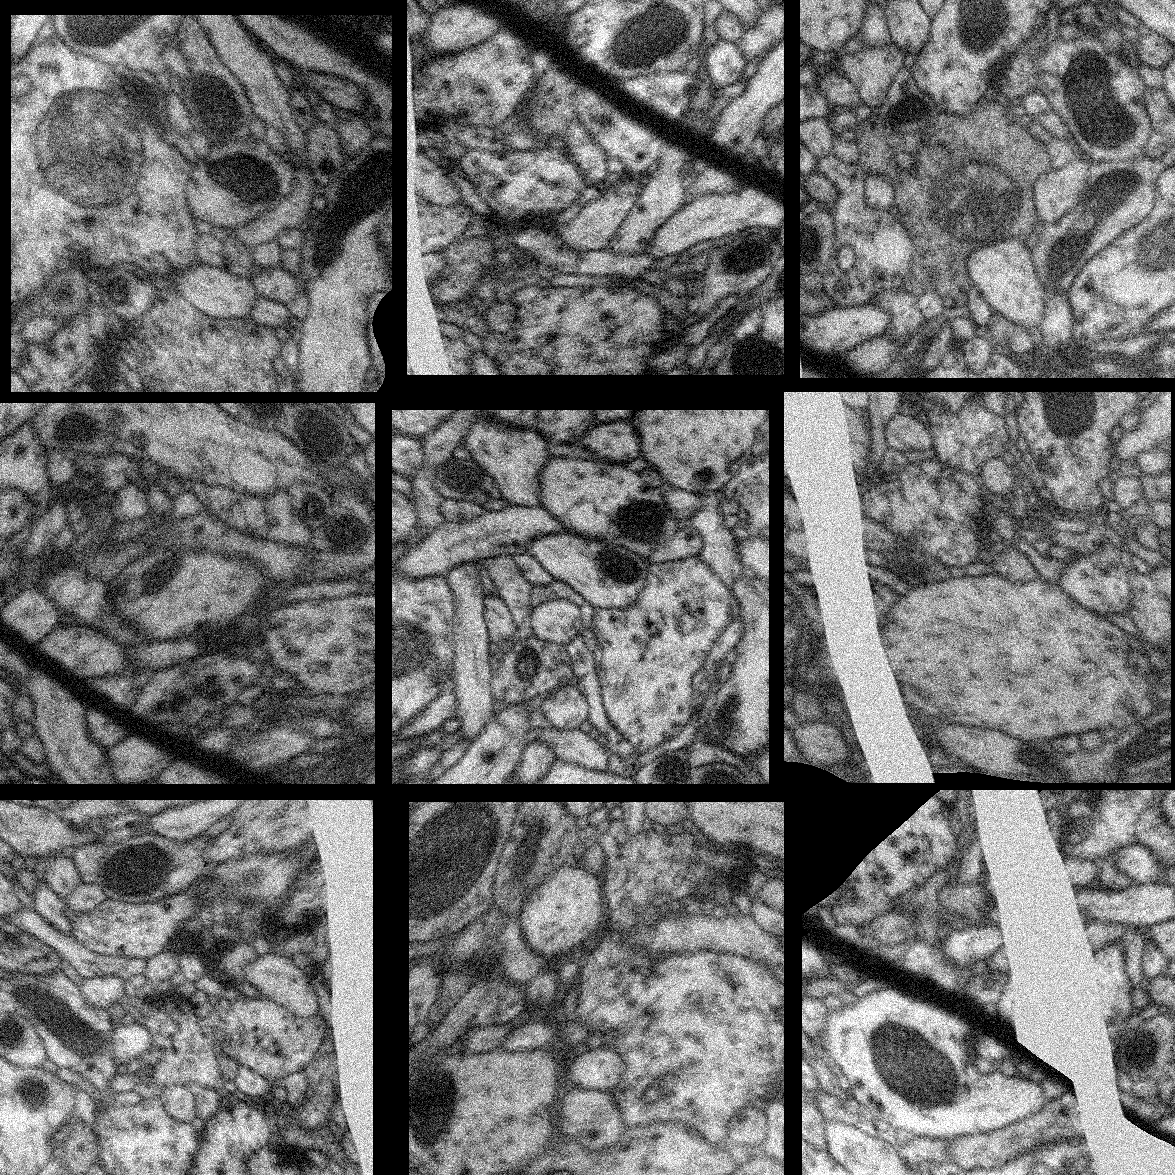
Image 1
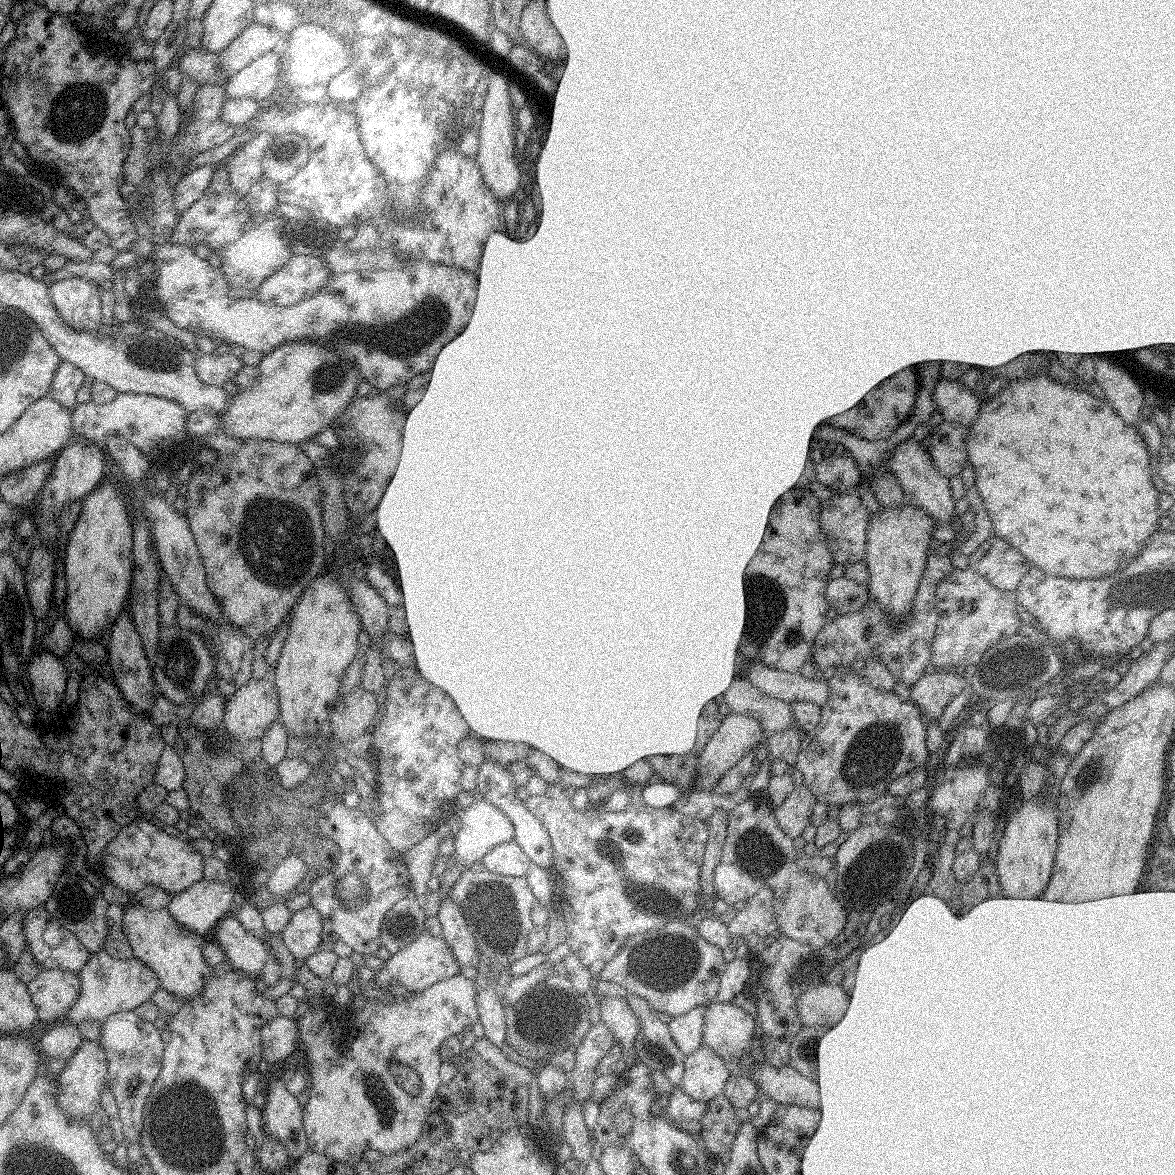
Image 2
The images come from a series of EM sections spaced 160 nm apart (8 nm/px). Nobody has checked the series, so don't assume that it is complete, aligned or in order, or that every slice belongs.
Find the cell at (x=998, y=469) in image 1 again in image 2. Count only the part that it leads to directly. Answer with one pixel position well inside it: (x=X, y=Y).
(x=837, y=473)

